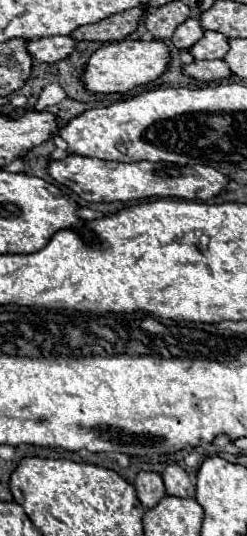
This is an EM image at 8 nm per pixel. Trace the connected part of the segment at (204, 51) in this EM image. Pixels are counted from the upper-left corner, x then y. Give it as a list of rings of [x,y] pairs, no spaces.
[[[204,32],[204,36],[188,50],[194,60],[216,60],[224,58],[228,40],[220,32]]]

